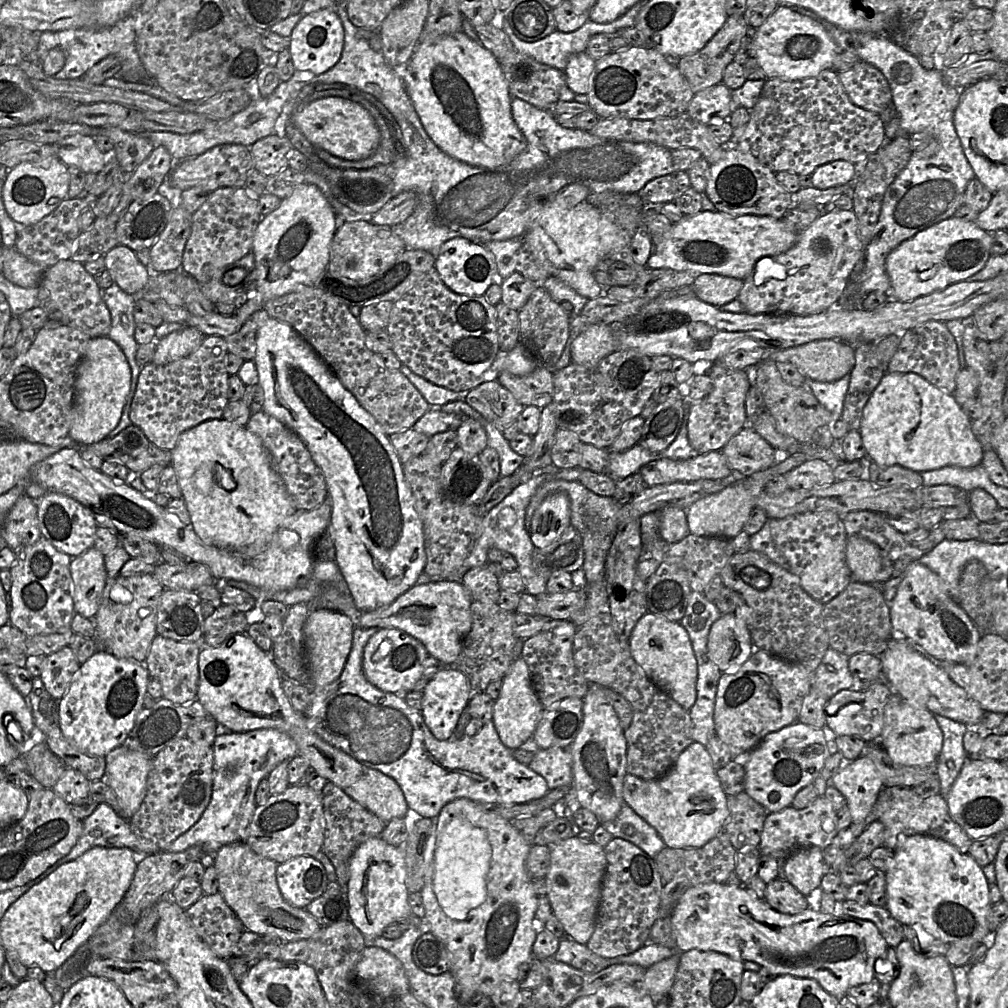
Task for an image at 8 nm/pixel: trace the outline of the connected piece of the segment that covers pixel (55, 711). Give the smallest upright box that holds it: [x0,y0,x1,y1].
[27,677,60,736]

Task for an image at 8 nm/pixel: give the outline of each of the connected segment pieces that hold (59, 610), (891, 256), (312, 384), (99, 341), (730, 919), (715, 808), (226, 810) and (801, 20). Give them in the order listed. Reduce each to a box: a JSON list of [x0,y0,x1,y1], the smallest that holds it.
[[9,537,75,636],[886,216,991,301],[253,317,426,612],[69,336,131,445],[671,883,888,999],[623,742,728,848],[167,728,298,855],[753,5,839,80]]

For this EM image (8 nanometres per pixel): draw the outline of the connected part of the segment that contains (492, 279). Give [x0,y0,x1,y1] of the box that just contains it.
[435,237,501,296]

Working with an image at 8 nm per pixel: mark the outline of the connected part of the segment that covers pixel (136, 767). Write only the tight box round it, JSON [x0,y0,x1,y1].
[104,745,153,820]

